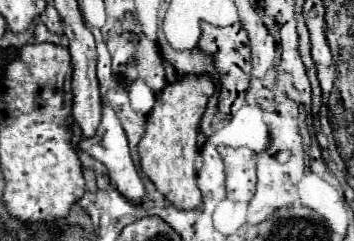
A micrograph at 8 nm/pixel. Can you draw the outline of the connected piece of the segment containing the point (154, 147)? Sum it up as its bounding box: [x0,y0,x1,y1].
[138,74,214,210]

